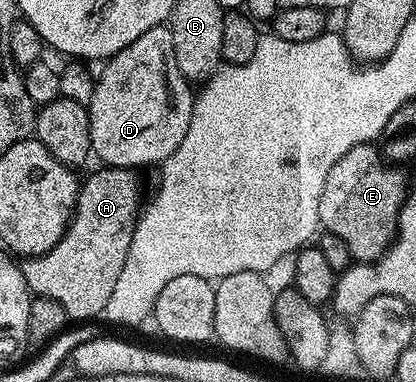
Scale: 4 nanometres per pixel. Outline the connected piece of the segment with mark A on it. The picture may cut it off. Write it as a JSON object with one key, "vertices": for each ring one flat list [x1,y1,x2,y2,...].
{"vertices":[[102,166,101,171,93,171,86,179,80,184,77,193,77,205,73,208,73,218,69,221,69,227,65,230,65,235,59,240,55,246,45,255,34,255,26,258,23,263,23,270,25,272,25,280,29,286,30,292,34,296,42,299,54,299,59,301,59,305,63,305,66,316,70,320,73,319,93,319,102,314,107,305,107,301,111,298,111,293,115,290,115,281,119,281,119,273,123,270,123,261,127,261,127,249,131,249,131,237,133,236,133,228,135,220,139,215,139,208,141,203,141,183,137,180,138,172,127,167,107,167]]}

